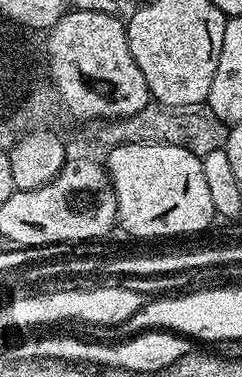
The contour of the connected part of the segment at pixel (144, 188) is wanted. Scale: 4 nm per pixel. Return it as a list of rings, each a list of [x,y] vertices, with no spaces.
[[[122,144],[107,151],[106,169],[116,193],[119,229],[136,238],[172,238],[175,234],[196,234],[214,219],[210,188],[202,173],[202,158],[174,144]]]

